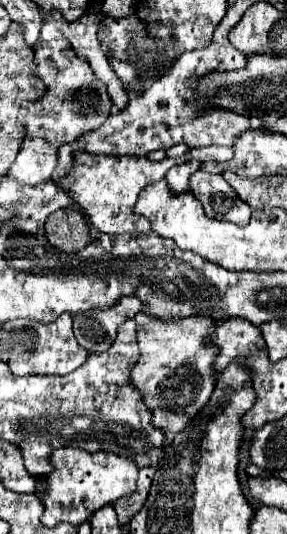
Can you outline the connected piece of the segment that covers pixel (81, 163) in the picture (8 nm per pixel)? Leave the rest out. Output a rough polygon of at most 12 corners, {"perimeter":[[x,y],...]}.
{"perimeter":[[74,152],[58,180],[104,234],[144,234],[142,188],[186,158]]}

